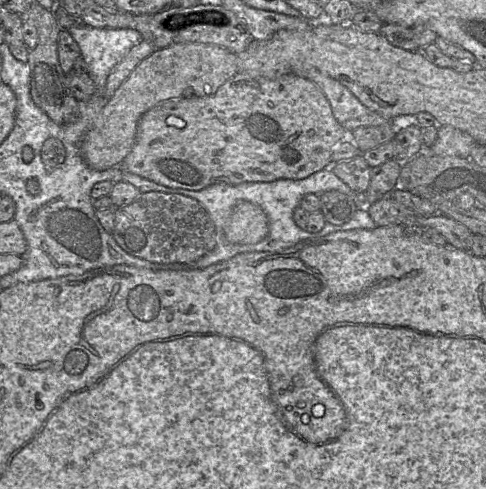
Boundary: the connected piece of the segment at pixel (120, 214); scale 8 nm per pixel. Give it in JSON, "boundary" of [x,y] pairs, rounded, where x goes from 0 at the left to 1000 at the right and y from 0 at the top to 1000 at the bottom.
{"boundary":[[[329,391],[290,395],[272,415],[237,425],[228,479],[263,519],[331,540],[399,536],[447,499],[440,456],[403,407]]]}

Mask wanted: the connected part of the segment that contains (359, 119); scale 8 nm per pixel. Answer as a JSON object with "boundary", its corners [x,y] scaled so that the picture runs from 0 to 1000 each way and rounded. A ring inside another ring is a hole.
{"boundary":[[[638,143],[623,157],[644,166],[665,186],[687,239],[714,272],[739,260],[780,258],[805,247],[755,221],[712,176],[654,143]]]}

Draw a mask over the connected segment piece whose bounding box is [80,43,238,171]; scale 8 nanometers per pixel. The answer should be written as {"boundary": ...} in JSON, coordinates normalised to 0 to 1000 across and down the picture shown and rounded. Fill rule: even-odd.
{"boundary":[[[360,88],[333,100],[319,100],[278,137],[263,160],[239,182],[212,217],[189,262],[171,278],[165,292],[169,325],[183,344],[200,350],[245,339],[276,294],[284,249],[300,227],[333,207],[354,200],[436,194],[488,147],[488,110],[442,90]]]}

